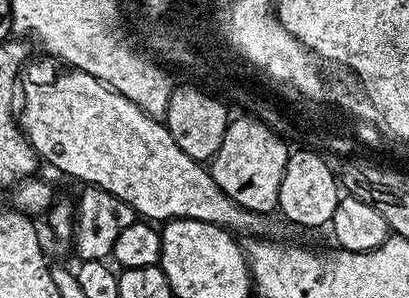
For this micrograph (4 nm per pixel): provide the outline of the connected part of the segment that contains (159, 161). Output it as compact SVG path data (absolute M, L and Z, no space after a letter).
M40 55L37 61L32 59L25 64L18 89L24 92L24 106L18 109L20 130L31 143L37 158L41 162L49 161L58 172L85 181L85 186L110 191L110 195L122 199L122 203L152 223L194 219L217 225L236 235L271 234L268 233L272 229L271 216L238 207L238 203L234 203L234 199L227 197L218 183L214 183L211 172L201 162L190 159L190 155L174 143L174 135L170 135L163 120L144 113L137 105L130 103L130 99L103 81L94 79L94 75L86 75L86 71L65 65L51 55Z

